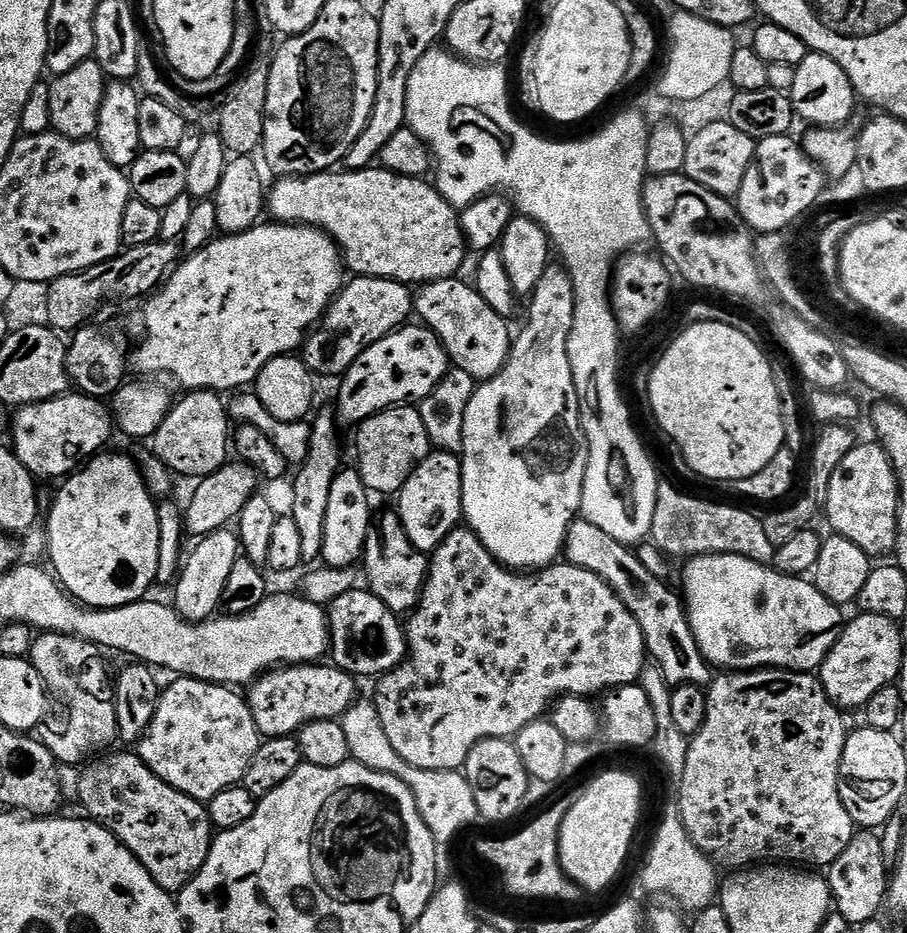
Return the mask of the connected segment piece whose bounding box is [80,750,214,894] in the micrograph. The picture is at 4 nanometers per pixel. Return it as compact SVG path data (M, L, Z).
M113 751L111 754L101 755L83 769L85 772L80 776L80 800L89 812L85 813L95 823L115 834L116 839L121 840L136 855L138 862L146 866L146 870L154 878L154 882L162 886L162 890L178 894L202 870L212 849L214 829L212 820L208 817L208 809L201 801L182 794L177 788L158 778L158 774L154 774L154 770L150 770L150 766L146 766L146 762L135 751L124 751L128 752Z

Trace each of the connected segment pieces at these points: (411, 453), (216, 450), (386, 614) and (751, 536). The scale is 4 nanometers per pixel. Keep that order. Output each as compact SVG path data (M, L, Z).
M412 406L387 408L384 412L374 414L359 425L356 436L356 460L362 482L369 493L399 493L420 461L427 458L430 443L419 411Z
M190 392L185 396L187 397L168 413L164 424L156 432L152 440L152 451L177 477L201 480L216 473L229 461L232 420L225 399L219 393Z
M357 586L342 594L327 609L330 629L330 660L335 667L352 676L379 678L403 664L408 656L405 625L371 590Z
M666 482L657 490L657 509L654 510L650 540L670 558L734 554L767 565L776 559L777 549L766 538L764 521L759 515L756 517L732 504L715 504L712 500L699 500L696 496L675 492Z

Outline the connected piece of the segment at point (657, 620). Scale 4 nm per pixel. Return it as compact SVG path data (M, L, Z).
M577 518L568 527L562 556L567 563L598 574L622 598L630 614L634 614L638 626L642 626L648 655L655 667L660 668L671 689L682 686L707 689L711 685L714 669L694 638L683 599L677 593L675 596L665 581L654 578L654 574L650 574L650 570L642 566L639 555L631 547L610 538L610 535L593 523Z

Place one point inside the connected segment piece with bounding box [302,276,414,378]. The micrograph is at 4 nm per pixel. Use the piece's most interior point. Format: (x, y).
(369, 308)

